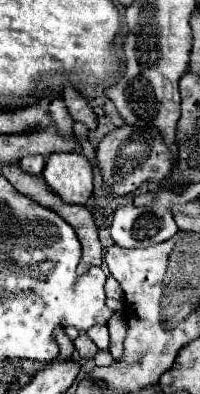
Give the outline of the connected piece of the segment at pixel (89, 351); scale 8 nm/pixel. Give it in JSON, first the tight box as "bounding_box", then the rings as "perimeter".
{"bounding_box":[75,334,97,358],"perimeter":[[[81,334],[79,338],[75,338],[75,350],[79,352],[79,356],[83,358],[93,358],[97,352],[97,346],[91,342],[91,338],[87,334]]]}

